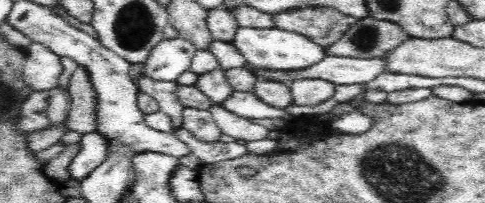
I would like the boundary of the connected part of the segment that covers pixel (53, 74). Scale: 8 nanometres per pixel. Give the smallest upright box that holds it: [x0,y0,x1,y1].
[23,42,63,92]

